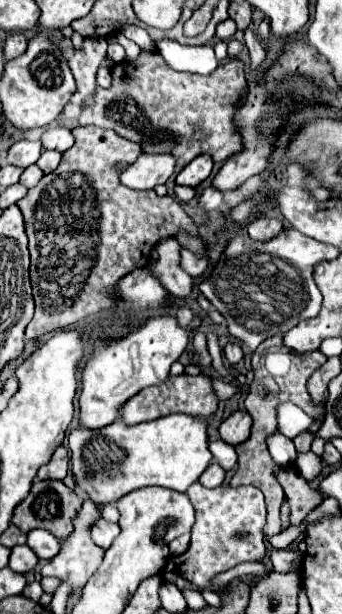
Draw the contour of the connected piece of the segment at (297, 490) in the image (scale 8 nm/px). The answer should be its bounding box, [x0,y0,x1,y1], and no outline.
[278,465,322,525]

